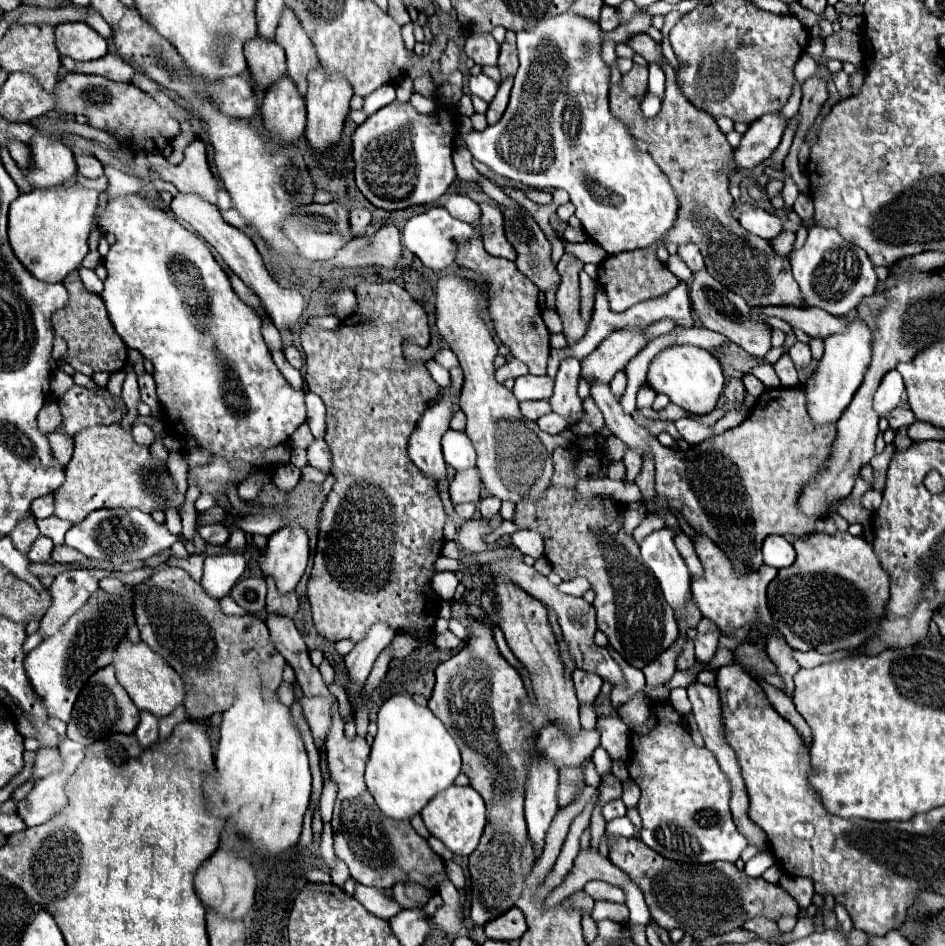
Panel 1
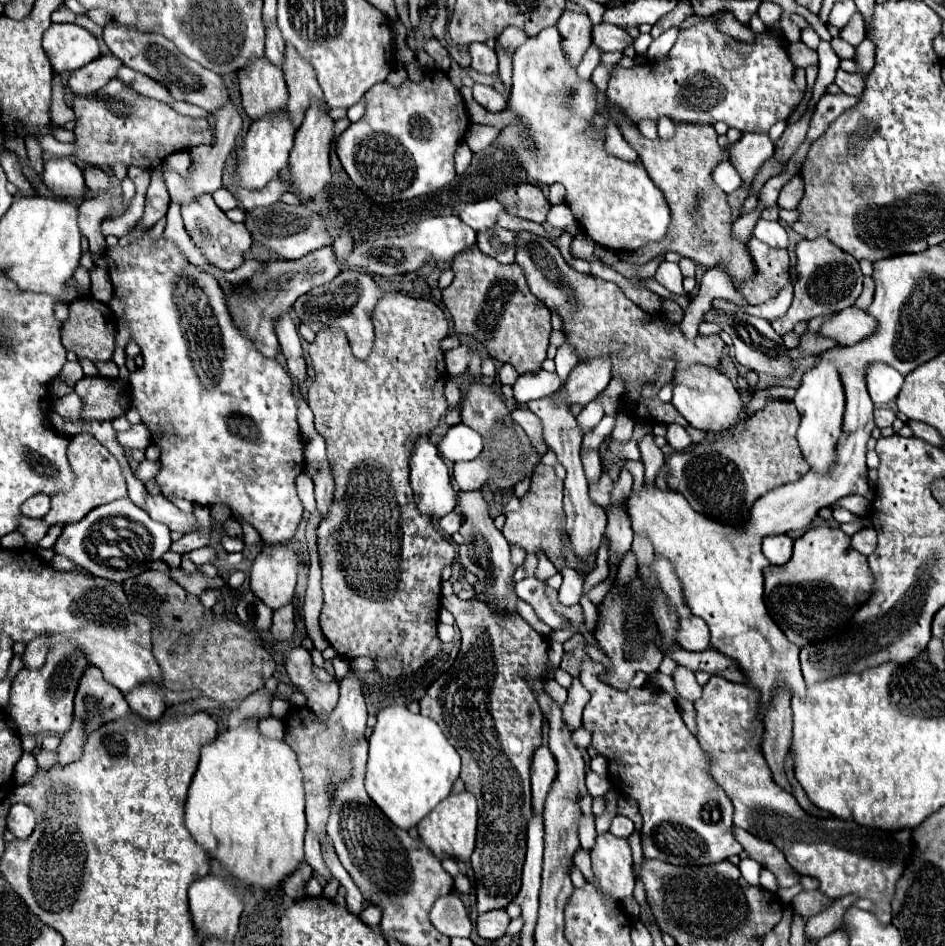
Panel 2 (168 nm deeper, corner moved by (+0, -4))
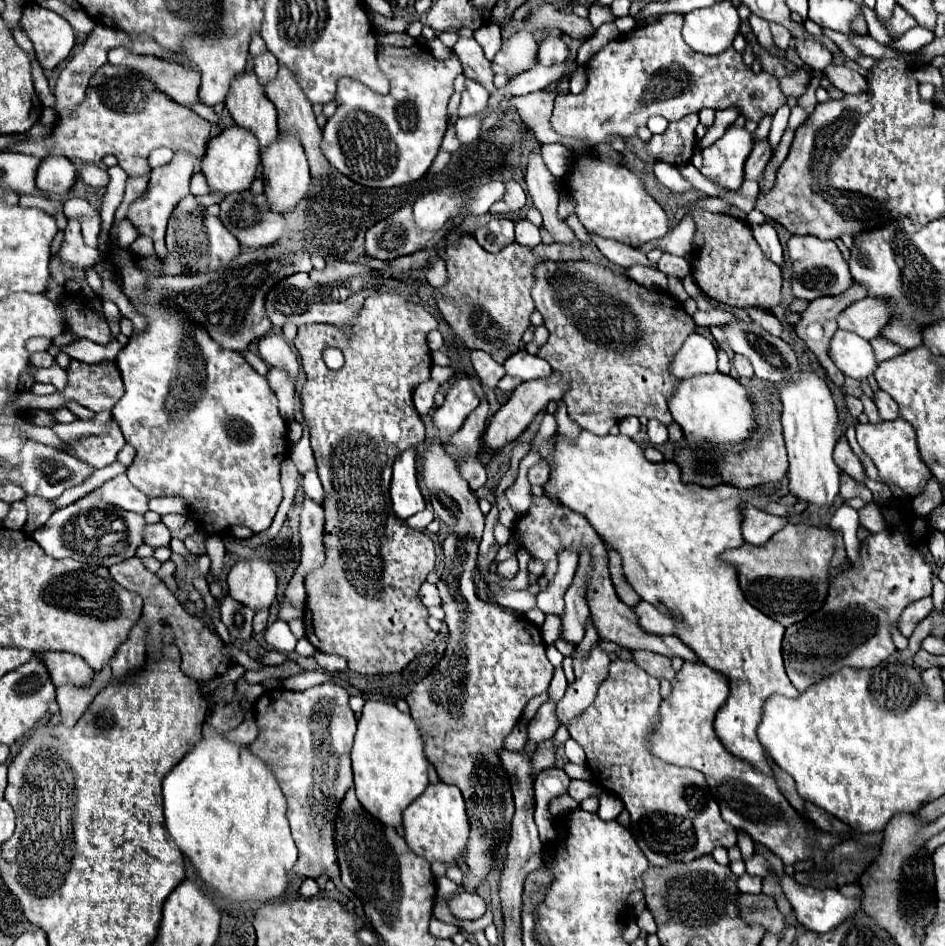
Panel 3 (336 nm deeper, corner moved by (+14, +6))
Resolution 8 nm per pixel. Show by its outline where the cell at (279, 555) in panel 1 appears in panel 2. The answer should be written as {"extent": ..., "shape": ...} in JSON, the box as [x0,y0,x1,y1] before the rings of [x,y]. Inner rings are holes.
{"extent":[250,545,298,609],"shape":[[[270,545],[254,559],[250,591],[270,609],[292,603],[298,573],[298,555],[286,545]]]}

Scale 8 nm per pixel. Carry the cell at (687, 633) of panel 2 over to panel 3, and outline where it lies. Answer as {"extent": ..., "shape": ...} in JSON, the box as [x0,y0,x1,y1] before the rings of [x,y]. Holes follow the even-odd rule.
{"extent":[634,601,680,635],"shape":[[[642,601],[634,607],[636,615],[638,615],[638,623],[644,631],[648,633],[656,633],[656,635],[676,635],[680,621],[676,617],[670,617],[666,613],[662,613],[658,607]]]}

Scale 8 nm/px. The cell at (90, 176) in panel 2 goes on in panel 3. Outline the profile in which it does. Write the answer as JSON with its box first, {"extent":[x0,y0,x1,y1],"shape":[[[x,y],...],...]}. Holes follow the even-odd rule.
{"extent":[80,163,108,187],"shape":[[[86,163],[80,169],[80,177],[90,185],[90,187],[106,187],[108,185],[108,173],[92,163]]]}

